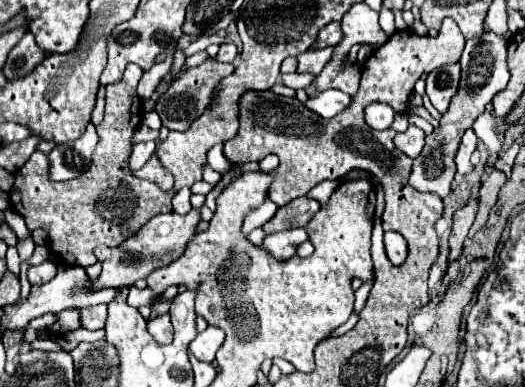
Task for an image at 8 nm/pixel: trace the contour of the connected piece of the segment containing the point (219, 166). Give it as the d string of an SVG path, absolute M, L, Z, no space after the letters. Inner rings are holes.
M215 145L215 147L207 153L207 163L209 163L215 171L219 171L221 175L227 175L227 173L233 171L233 163L225 157L223 145Z

